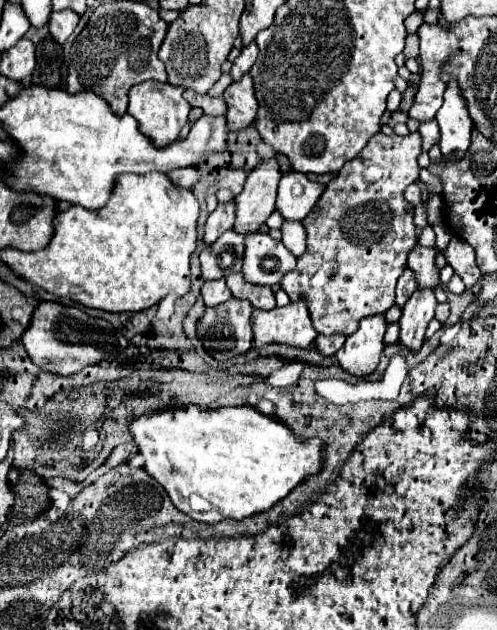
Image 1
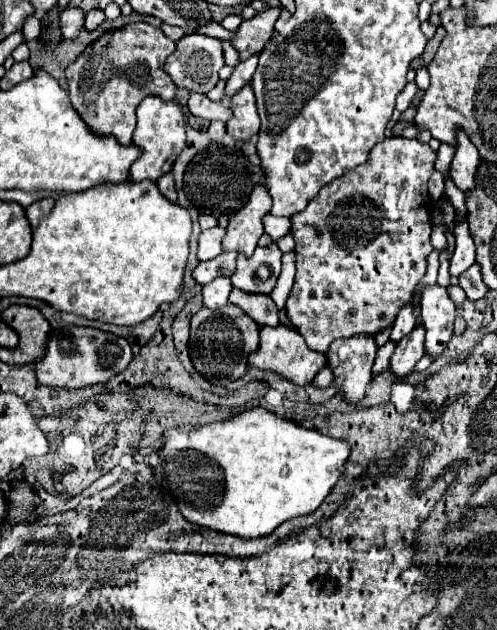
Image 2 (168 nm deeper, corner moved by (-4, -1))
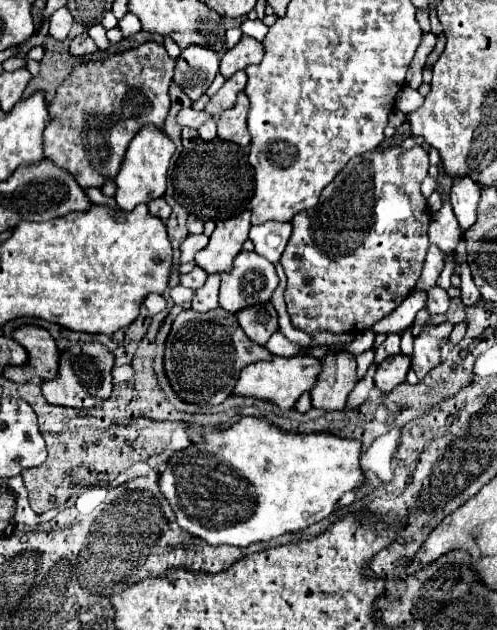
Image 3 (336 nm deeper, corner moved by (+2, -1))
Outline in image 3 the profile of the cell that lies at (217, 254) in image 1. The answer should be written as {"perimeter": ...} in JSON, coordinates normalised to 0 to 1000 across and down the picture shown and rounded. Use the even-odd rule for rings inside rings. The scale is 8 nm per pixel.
{"perimeter":[[[396,422],[388,432],[364,438],[364,451],[368,451],[368,454],[380,454],[380,457],[388,457],[388,460],[404,457],[404,454],[412,451],[412,444],[416,444],[416,432],[412,432],[408,425],[400,425],[400,422]]]}

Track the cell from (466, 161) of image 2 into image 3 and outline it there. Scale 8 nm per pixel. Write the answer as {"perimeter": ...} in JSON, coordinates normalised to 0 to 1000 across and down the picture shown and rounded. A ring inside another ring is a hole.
{"perimeter":[[[915,279],[907,295],[907,324],[911,337],[924,349],[928,365],[940,365],[960,346],[960,317],[964,317],[964,292],[944,279]]]}

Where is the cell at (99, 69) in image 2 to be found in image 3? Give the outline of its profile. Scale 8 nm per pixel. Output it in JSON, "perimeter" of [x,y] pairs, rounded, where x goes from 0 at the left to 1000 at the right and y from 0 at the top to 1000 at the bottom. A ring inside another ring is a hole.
{"perimeter":[[[288,67],[252,83],[151,102],[103,162],[111,194],[91,206],[91,248],[131,267],[163,298],[203,298],[211,286],[231,286],[268,210],[292,197],[328,203],[348,108],[352,95],[320,67]]]}

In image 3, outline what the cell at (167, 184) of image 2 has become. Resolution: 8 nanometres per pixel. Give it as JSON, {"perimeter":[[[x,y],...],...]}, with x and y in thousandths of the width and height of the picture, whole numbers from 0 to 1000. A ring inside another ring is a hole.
{"perimeter":[[[320,314],[320,317],[308,317],[300,324],[300,337],[324,349],[336,349],[340,340],[344,340],[344,327],[332,321],[332,314]]]}

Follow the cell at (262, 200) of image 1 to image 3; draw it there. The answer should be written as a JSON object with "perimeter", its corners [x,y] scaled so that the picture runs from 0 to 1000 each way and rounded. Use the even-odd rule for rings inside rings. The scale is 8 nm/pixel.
{"perimeter":[[[493,333],[469,346],[437,352],[421,387],[396,400],[396,422],[412,425],[416,435],[461,432],[473,406],[485,400],[489,384],[501,378],[505,333]]]}

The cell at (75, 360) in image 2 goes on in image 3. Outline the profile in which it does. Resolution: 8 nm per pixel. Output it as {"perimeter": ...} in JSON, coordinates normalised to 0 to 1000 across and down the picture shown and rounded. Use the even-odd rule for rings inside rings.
{"perimeter":[[[155,543],[119,565],[119,587],[107,603],[82,606],[82,622],[99,641],[119,644],[147,644],[147,648],[179,648],[195,644],[207,632],[223,625],[223,587],[227,587],[231,565],[219,552],[203,543]]]}

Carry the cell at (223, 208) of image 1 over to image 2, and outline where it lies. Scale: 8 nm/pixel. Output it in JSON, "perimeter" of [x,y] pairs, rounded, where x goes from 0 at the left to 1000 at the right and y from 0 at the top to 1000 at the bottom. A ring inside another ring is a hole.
{"perimeter":[[[425,362],[425,365],[408,365],[404,371],[400,371],[400,381],[396,381],[396,387],[400,387],[400,394],[396,394],[396,410],[400,410],[400,416],[412,416],[412,413],[425,413],[425,410],[433,410],[433,406],[441,406],[445,403],[445,381],[449,381],[449,375],[453,375],[453,362]]]}

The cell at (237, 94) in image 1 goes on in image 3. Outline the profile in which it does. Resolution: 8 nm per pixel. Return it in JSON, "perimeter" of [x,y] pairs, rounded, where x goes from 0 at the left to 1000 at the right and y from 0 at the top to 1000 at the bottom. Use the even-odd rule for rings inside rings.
{"perimeter":[[[481,146],[473,168],[457,171],[437,187],[437,216],[445,222],[497,232],[505,225],[505,216],[497,206],[497,178],[501,178],[501,156],[493,152],[493,146]]]}

